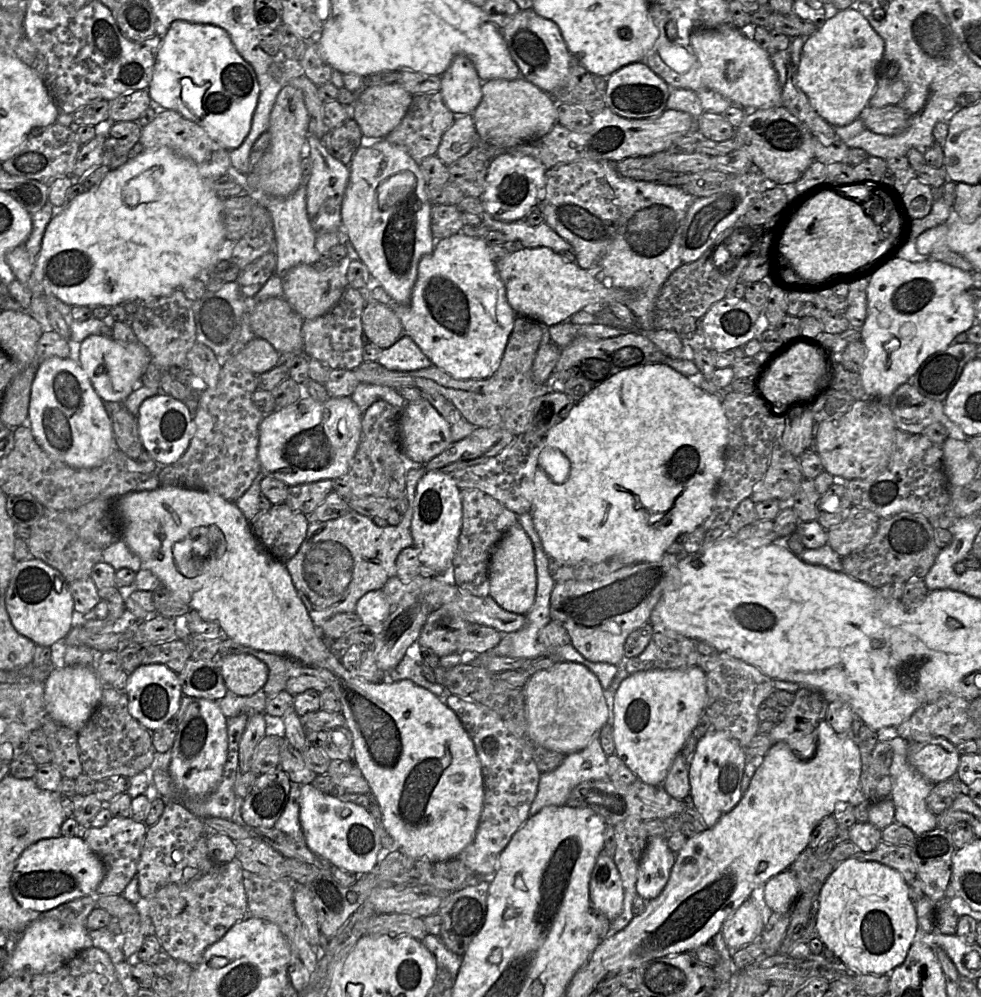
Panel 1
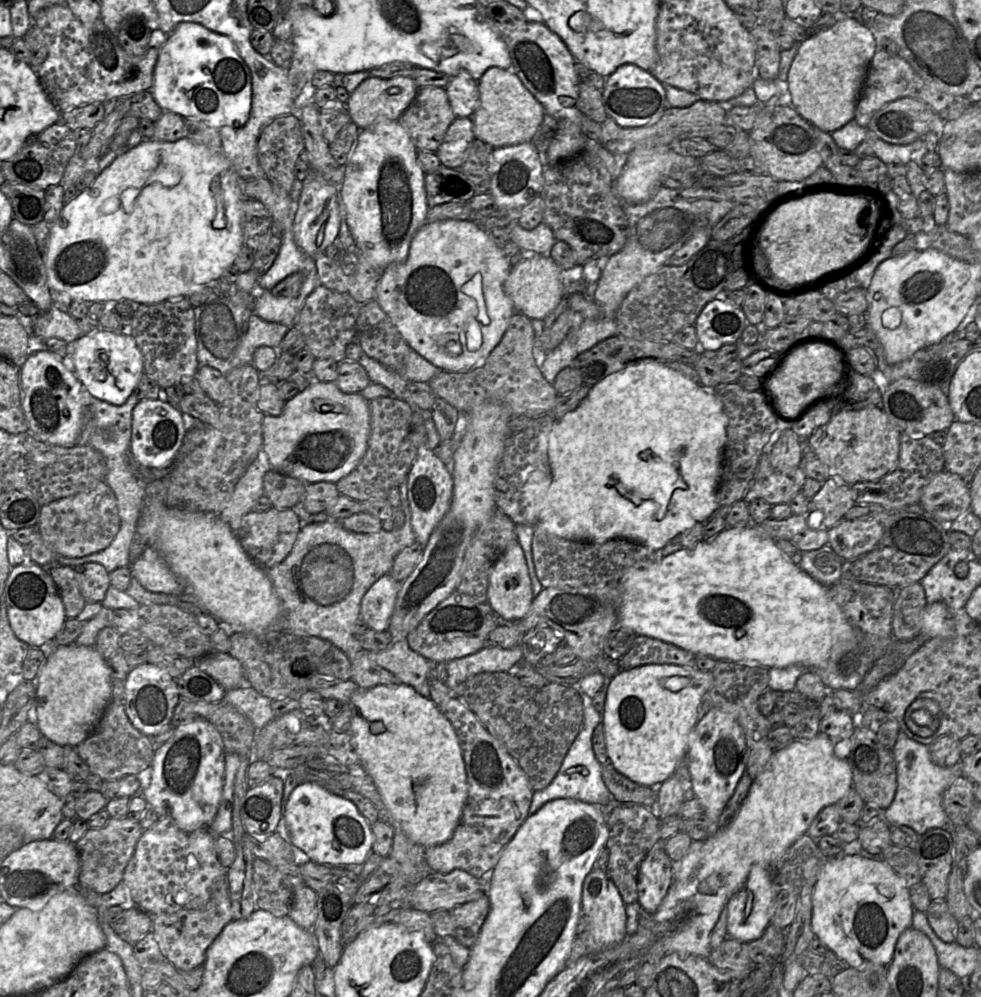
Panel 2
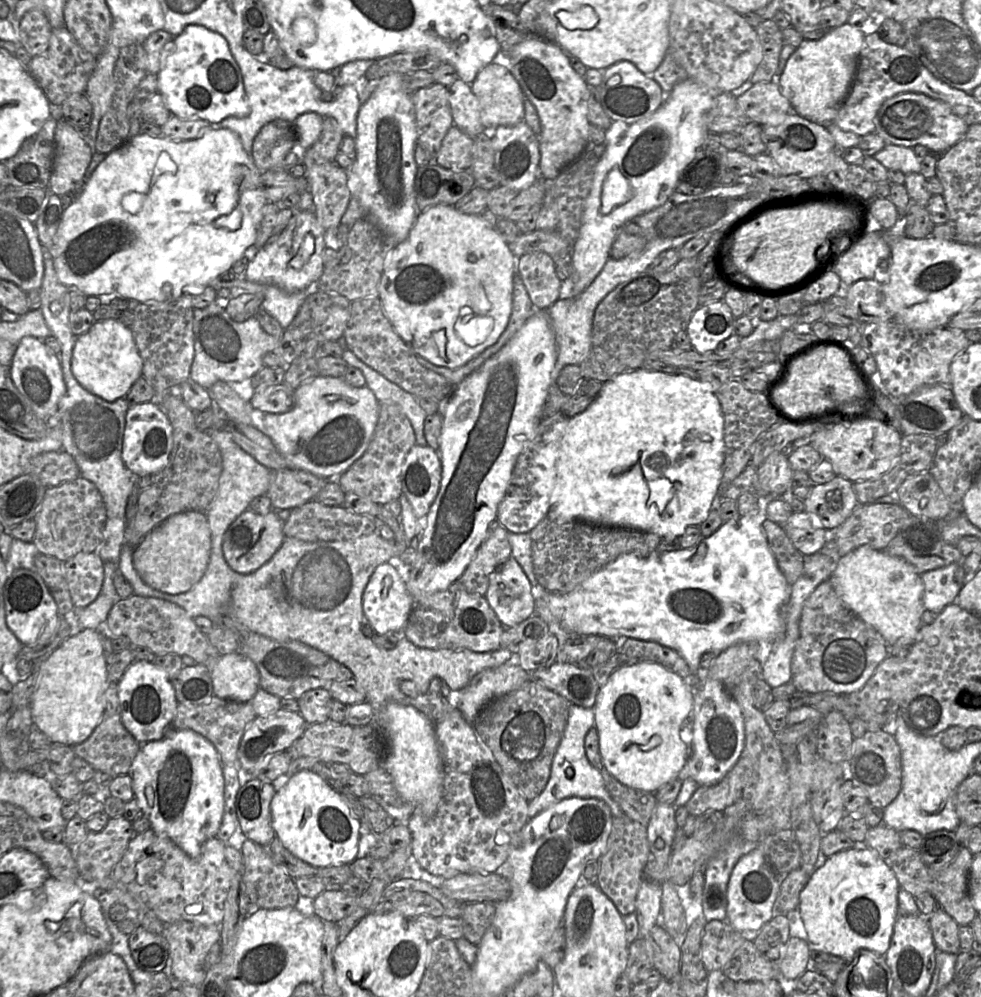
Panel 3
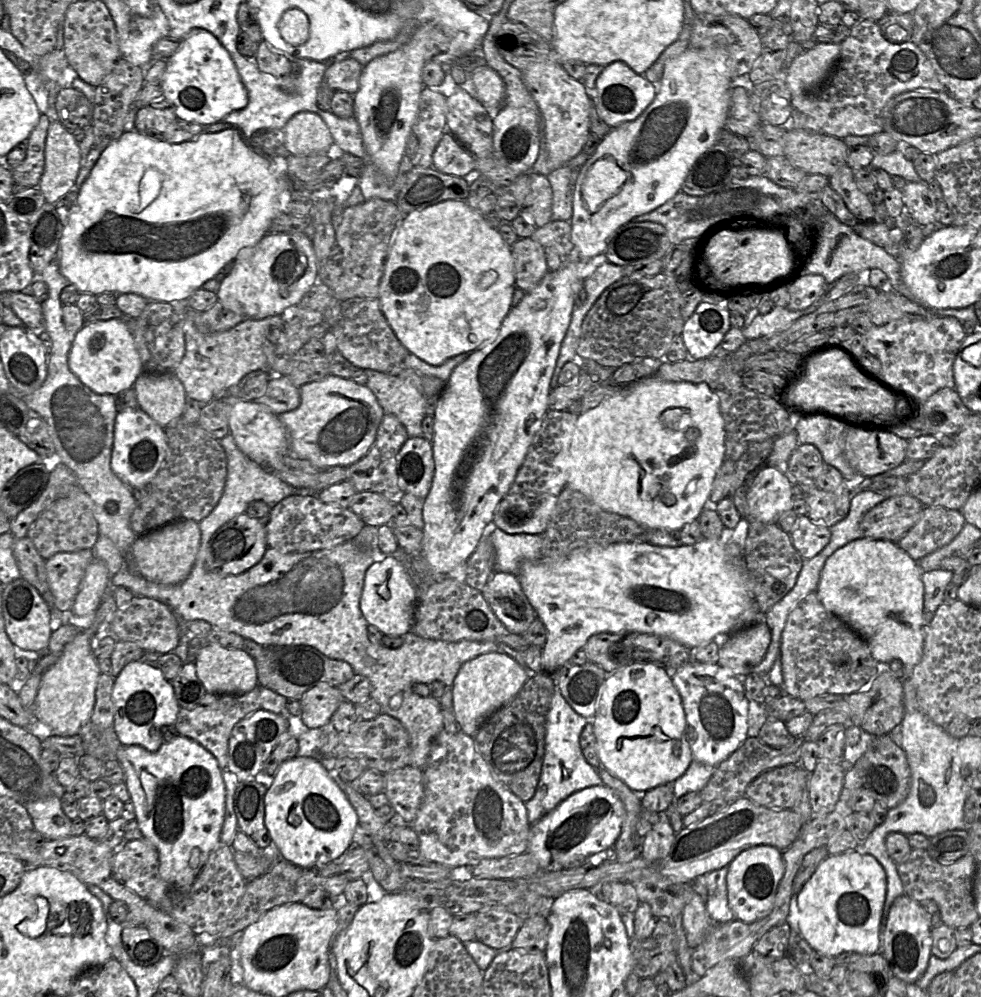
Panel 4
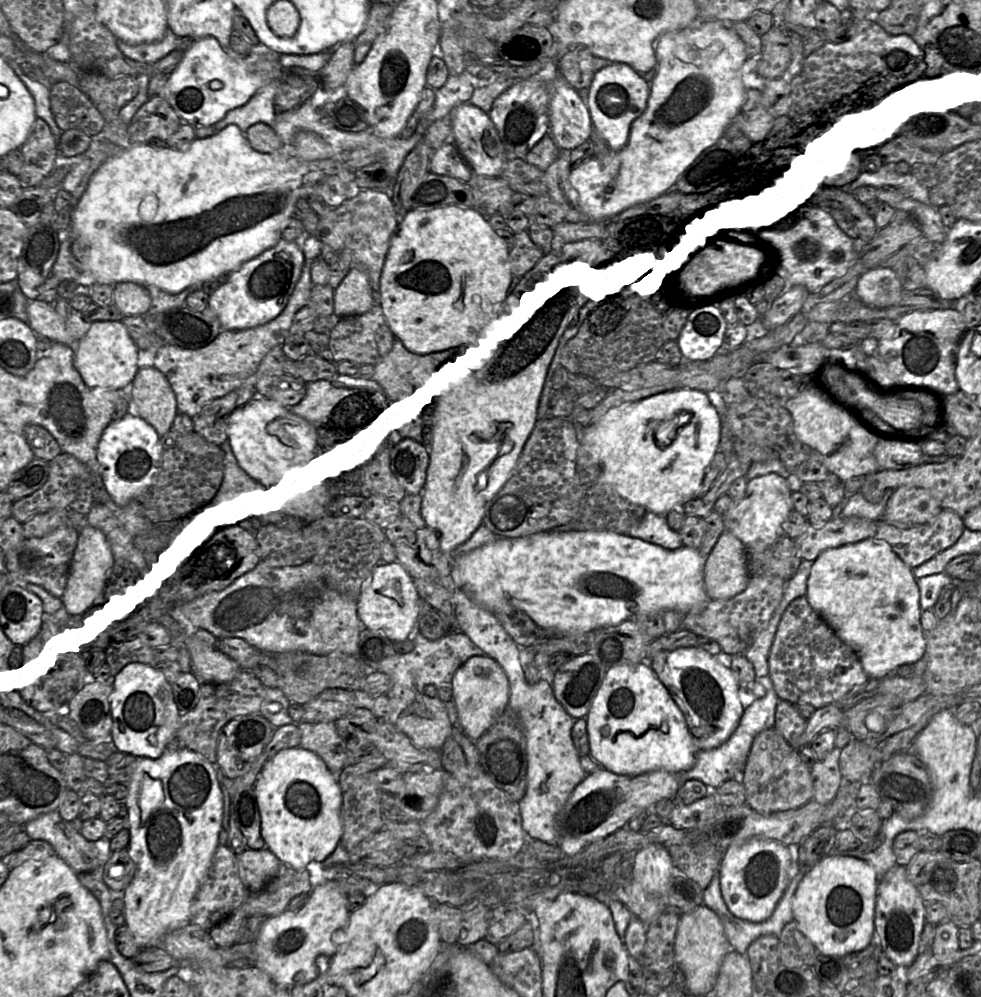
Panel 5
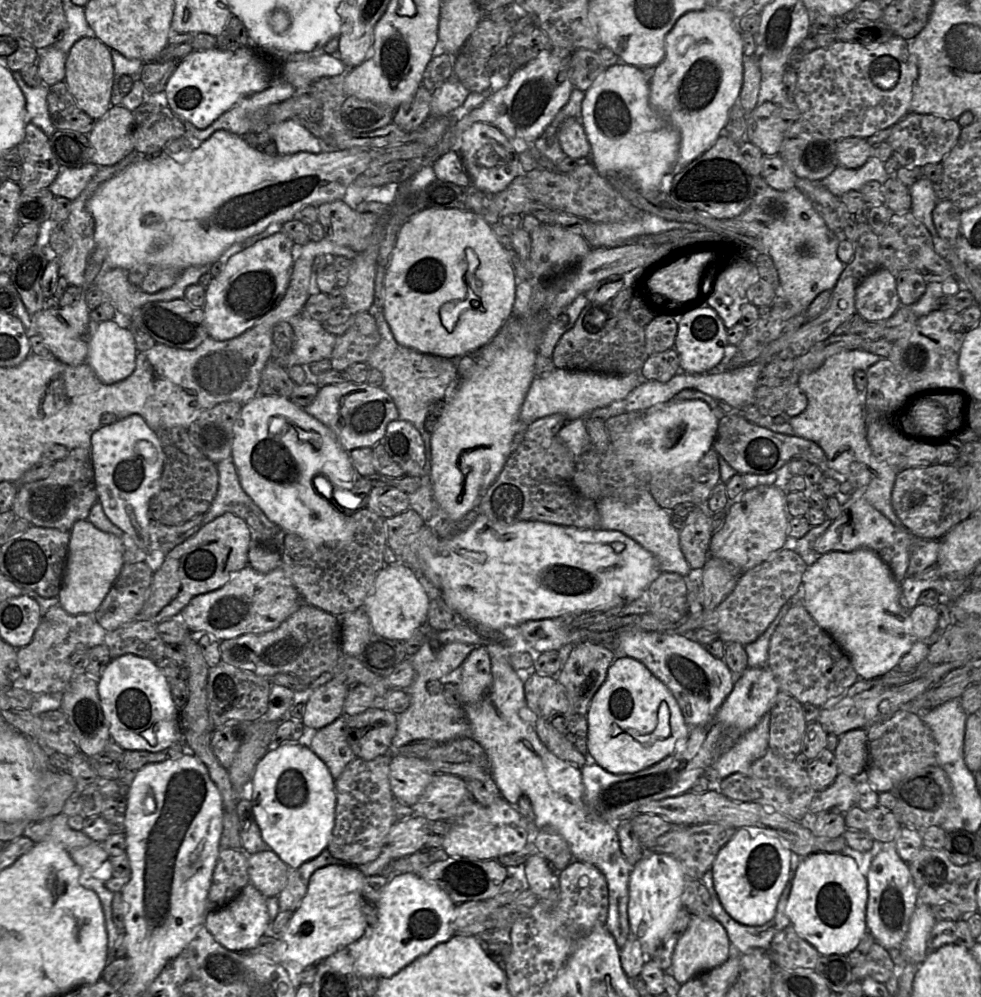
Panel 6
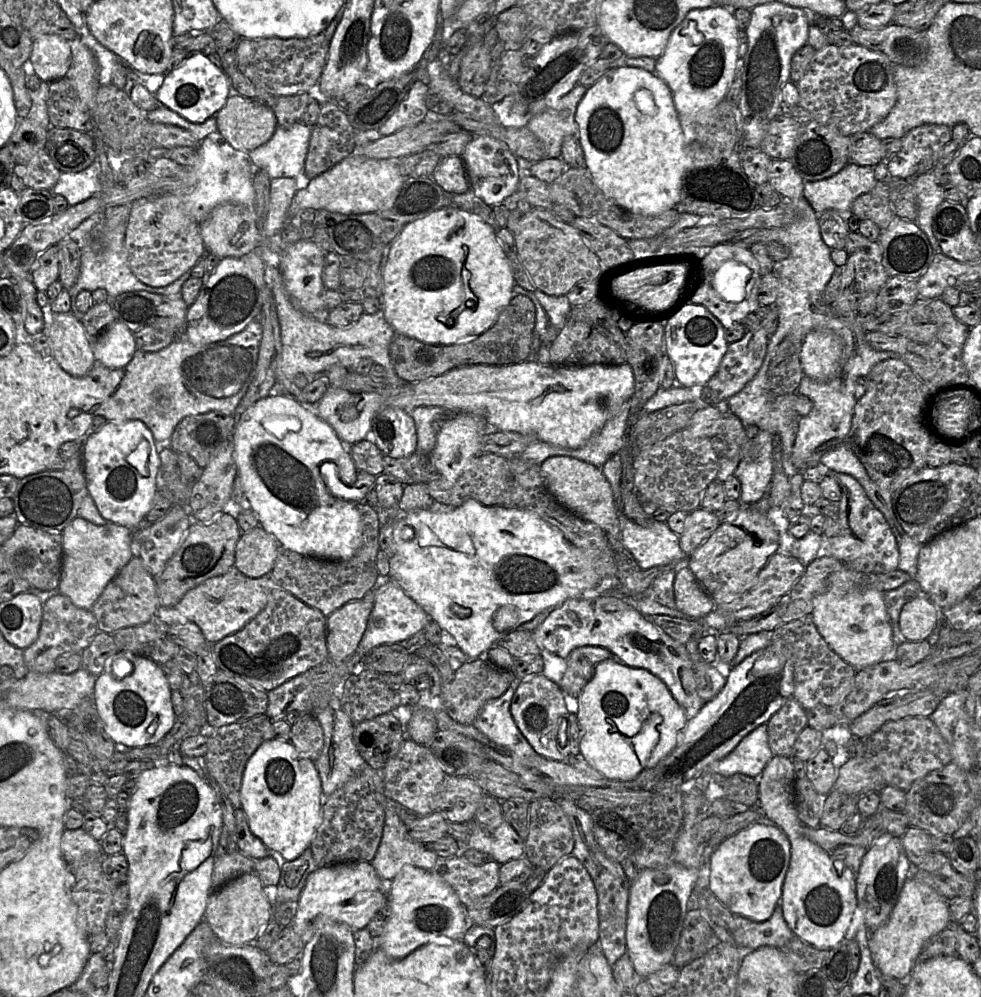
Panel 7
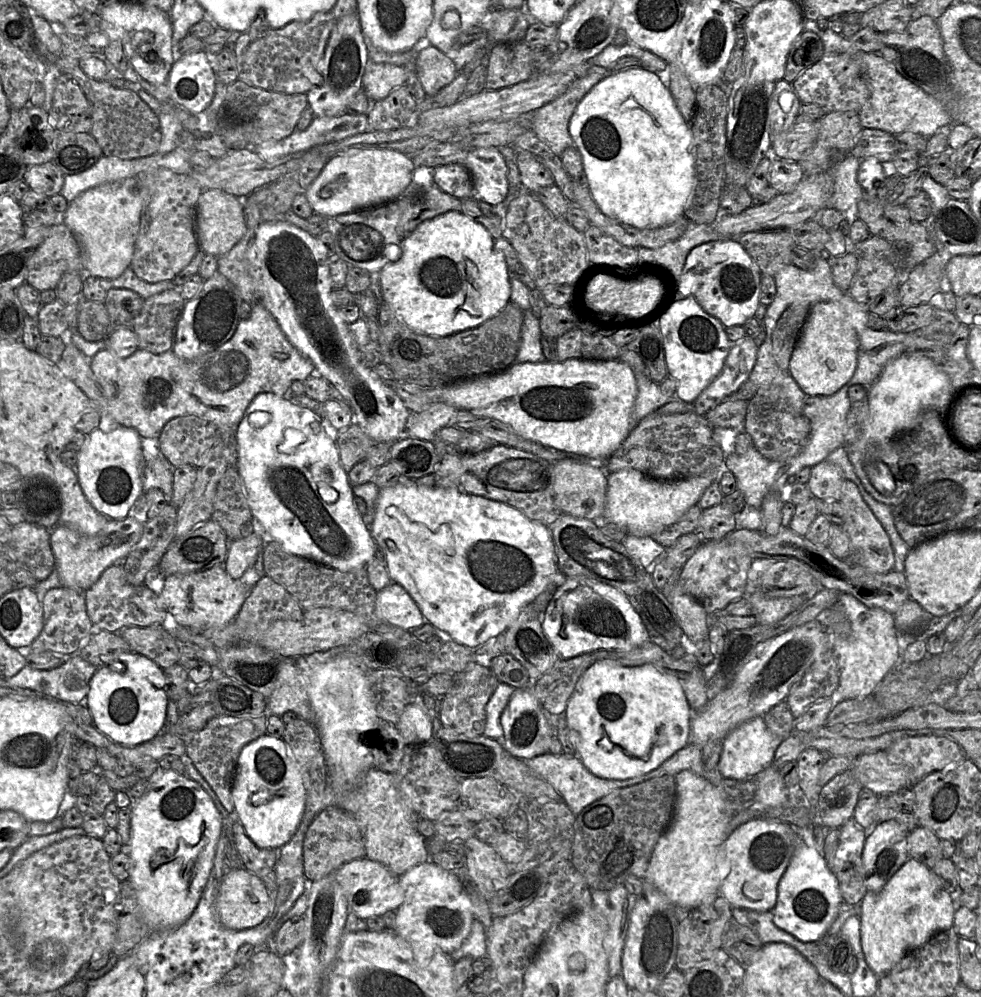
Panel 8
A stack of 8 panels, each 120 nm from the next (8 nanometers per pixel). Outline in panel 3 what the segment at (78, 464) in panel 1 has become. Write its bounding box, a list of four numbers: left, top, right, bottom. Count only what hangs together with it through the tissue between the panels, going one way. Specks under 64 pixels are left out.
[10,337,66,428]

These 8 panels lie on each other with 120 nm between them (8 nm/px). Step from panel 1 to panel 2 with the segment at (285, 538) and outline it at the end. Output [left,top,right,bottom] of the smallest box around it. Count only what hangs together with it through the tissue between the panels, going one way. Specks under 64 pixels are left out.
[234,508,301,572]

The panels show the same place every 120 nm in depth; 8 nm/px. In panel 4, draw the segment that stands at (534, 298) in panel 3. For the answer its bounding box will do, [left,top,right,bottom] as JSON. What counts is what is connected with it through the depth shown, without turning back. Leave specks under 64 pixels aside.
[511,237,550,293]

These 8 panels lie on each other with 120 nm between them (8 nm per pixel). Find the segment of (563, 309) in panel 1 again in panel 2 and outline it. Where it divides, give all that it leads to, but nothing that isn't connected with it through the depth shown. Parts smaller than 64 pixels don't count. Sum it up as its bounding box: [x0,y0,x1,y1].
[504,255,565,320]

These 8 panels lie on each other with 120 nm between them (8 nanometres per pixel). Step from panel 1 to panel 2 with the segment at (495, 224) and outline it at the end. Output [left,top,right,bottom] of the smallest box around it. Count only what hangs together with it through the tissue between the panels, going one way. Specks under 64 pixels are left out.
[507,222,557,255]

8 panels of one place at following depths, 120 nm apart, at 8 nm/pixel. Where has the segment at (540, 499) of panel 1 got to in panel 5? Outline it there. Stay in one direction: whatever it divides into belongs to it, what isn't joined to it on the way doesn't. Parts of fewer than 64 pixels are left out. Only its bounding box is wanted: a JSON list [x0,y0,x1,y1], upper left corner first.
[577,389,721,516]

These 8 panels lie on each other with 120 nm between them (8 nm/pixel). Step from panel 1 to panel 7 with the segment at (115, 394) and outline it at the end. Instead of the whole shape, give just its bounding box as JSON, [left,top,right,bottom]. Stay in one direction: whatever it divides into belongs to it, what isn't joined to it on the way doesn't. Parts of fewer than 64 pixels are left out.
[93,321,136,369]

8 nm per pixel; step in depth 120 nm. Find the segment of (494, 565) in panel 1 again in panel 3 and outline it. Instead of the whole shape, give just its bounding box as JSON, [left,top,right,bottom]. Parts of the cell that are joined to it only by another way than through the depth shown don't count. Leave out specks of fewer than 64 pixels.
[484,557,535,628]

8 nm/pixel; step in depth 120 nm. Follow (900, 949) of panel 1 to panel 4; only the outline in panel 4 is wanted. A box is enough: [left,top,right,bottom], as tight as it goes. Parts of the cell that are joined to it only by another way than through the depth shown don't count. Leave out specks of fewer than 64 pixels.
[796,850,886,957]

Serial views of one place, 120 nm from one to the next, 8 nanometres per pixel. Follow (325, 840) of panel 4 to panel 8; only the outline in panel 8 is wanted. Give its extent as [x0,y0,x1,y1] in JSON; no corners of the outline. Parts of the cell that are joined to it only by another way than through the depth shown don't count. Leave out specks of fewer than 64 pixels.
[232,735,306,850]

